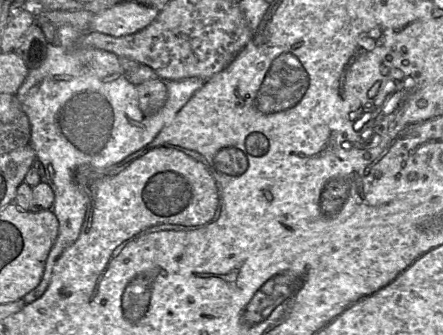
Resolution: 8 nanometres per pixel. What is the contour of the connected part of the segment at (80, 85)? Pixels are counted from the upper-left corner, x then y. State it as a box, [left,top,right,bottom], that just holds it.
[16,23,205,304]

